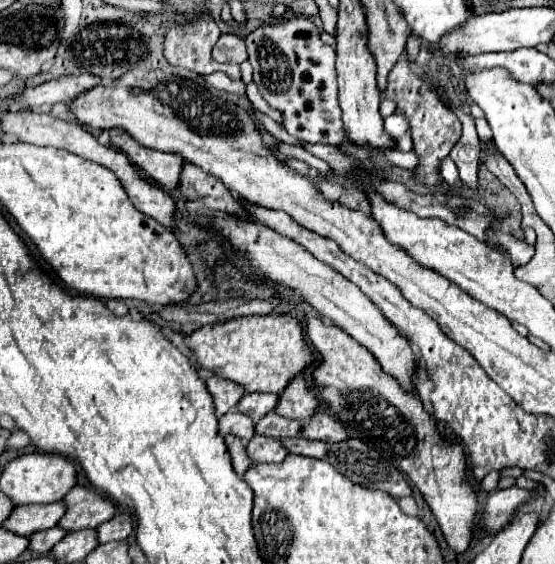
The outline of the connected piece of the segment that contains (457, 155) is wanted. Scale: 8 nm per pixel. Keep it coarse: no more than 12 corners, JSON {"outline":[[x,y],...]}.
{"outline":[[453,109],[463,123],[463,135],[449,157],[461,181],[477,193],[481,143],[475,121]]}

